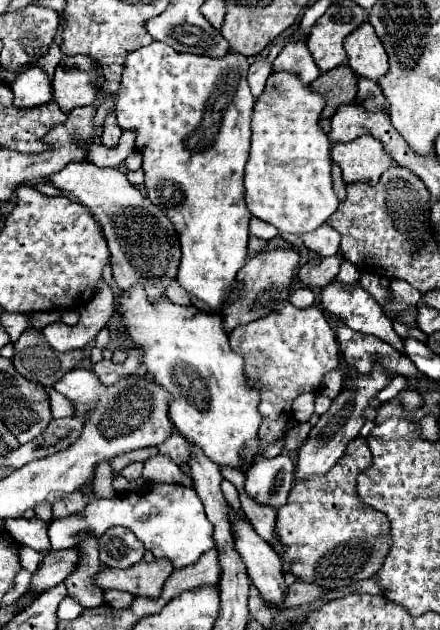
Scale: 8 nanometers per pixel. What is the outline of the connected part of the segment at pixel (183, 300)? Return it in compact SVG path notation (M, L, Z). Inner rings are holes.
M178 281L174 285L168 285L168 291L166 291L166 297L174 303L180 303L180 305L190 305L190 297L188 293L184 293L184 289L178 285Z

